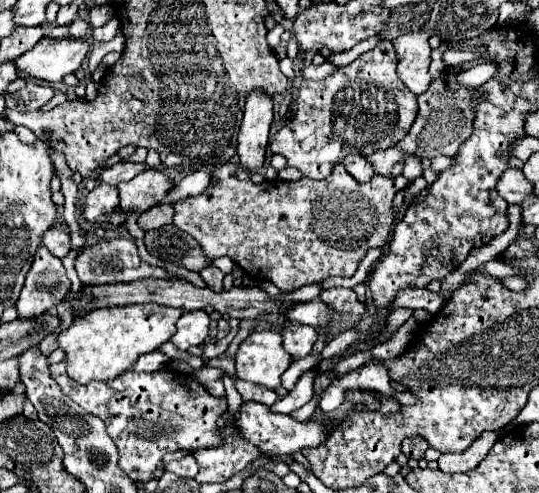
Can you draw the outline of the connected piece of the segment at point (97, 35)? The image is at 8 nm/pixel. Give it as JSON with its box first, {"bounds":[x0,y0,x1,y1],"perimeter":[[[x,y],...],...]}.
{"bounds":[92,17,120,43],"perimeter":[[[112,17],[106,25],[102,27],[96,27],[92,29],[92,41],[98,41],[98,43],[106,43],[110,39],[114,39],[114,35],[120,31],[120,21],[116,17]]]}

